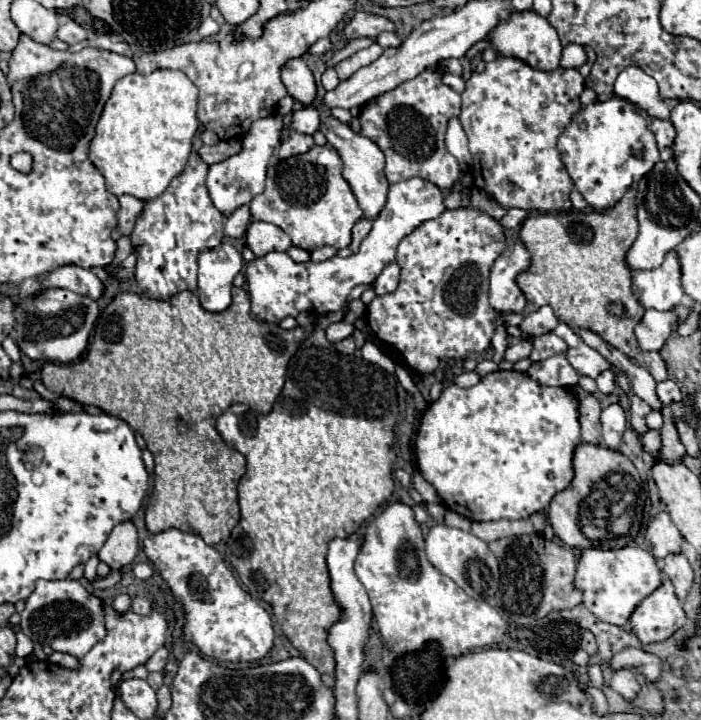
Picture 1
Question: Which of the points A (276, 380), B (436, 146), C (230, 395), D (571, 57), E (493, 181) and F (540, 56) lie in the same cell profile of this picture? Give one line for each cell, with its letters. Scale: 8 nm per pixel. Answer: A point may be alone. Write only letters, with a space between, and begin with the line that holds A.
A C
B
D
E
F

